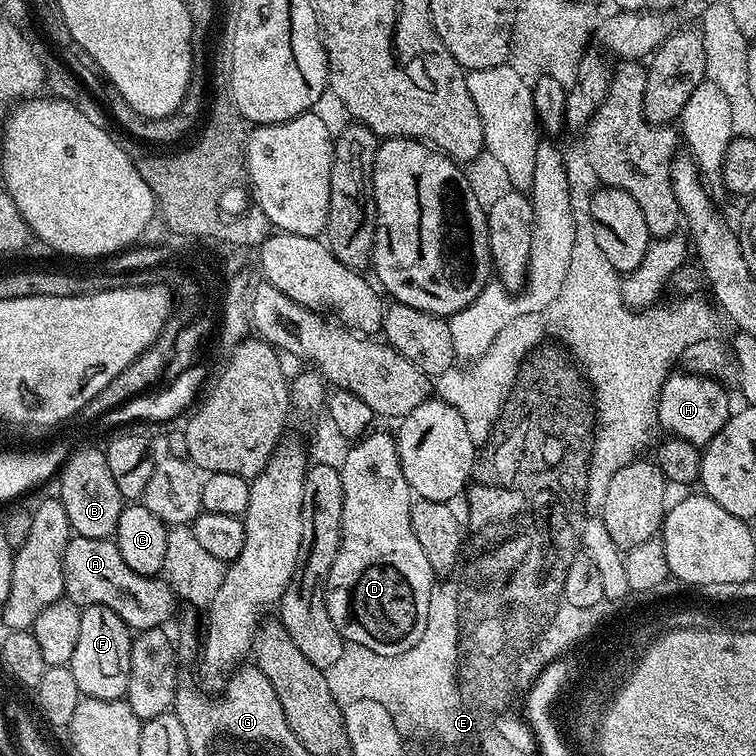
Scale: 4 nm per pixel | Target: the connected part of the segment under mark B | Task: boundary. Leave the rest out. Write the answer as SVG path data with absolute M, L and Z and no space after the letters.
M77 447L60 468L59 480L58 499L66 510L66 518L73 533L86 538L109 539L115 533L126 500L120 495L118 482L114 482L114 474L110 474L110 466L103 451L99 447L80 449Z

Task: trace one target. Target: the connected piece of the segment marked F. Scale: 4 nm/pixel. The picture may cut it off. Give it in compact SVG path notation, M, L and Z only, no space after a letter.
M97 604L87 605L81 611L82 627L78 629L78 643L70 665L74 682L78 682L81 697L99 700L123 700L128 695L130 682L130 654L133 633L128 624L118 618L114 610Z

